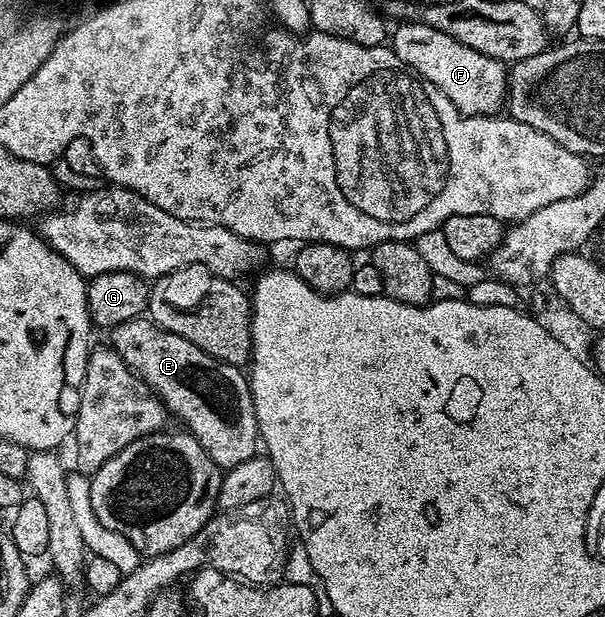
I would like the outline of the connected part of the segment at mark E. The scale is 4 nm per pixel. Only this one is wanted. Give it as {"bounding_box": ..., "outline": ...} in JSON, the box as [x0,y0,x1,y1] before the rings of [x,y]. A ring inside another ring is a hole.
{"bounding_box":[110,316,261,471],"outline":[[[147,316],[135,317],[126,323],[116,325],[110,331],[111,348],[128,364],[129,369],[164,402],[165,409],[173,418],[181,421],[183,428],[198,439],[201,447],[208,452],[210,459],[221,471],[227,471],[257,456],[261,444],[260,428],[254,415],[254,399],[252,389],[248,386],[245,370],[239,365],[222,363],[206,351],[194,347],[190,339],[182,339],[182,335],[174,335]]]}

